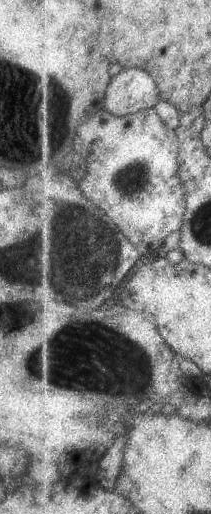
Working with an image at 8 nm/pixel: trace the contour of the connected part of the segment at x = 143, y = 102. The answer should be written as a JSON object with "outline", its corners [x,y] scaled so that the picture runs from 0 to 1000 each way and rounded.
{"outline":[[[583,132],[507,173],[493,212],[592,226],[749,204],[763,173],[720,144],[673,132]]]}

